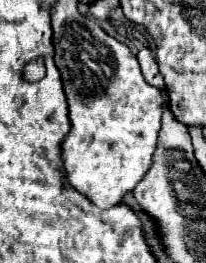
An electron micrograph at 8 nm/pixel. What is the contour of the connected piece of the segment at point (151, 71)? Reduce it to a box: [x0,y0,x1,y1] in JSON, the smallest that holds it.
[137,49,163,87]

